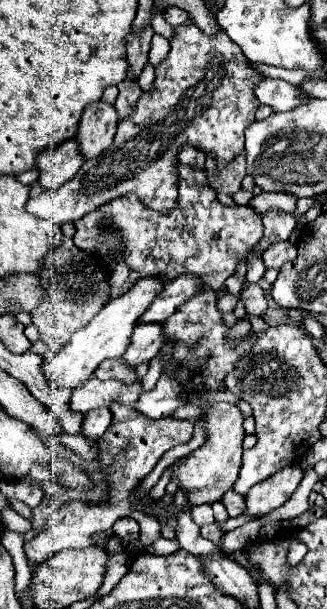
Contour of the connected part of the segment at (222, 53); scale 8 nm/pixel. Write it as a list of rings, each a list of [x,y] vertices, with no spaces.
[[[189,19],[181,27],[175,27],[175,33],[171,37],[171,51],[155,67],[153,91],[145,91],[135,103],[133,113],[119,121],[113,147],[109,147],[109,151],[103,151],[99,157],[85,161],[83,167],[77,171],[77,175],[59,189],[43,191],[41,195],[29,199],[25,209],[31,215],[63,225],[65,221],[81,219],[89,211],[95,211],[97,207],[117,197],[135,193],[147,209],[171,211],[173,207],[177,207],[179,195],[179,169],[177,169],[179,149],[189,145],[203,153],[213,153],[217,169],[219,171],[225,169],[243,151],[245,143],[243,133],[255,121],[255,111],[259,107],[255,87],[257,83],[261,83],[261,79],[263,75],[249,63],[249,59],[245,59],[241,47],[237,47],[225,35],[225,31],[219,29],[217,35],[209,37],[195,25],[193,19]]]

